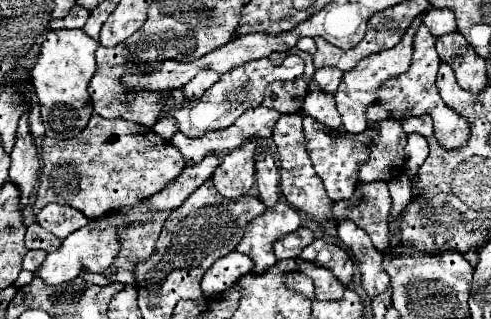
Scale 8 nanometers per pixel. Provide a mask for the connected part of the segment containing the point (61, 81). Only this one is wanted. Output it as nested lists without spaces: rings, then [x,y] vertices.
[[[49,30],[35,66],[31,68],[31,82],[41,104],[41,118],[45,124],[45,134],[59,140],[69,140],[79,136],[83,126],[87,126],[93,106],[87,94],[87,82],[95,72],[95,40],[83,30]]]

